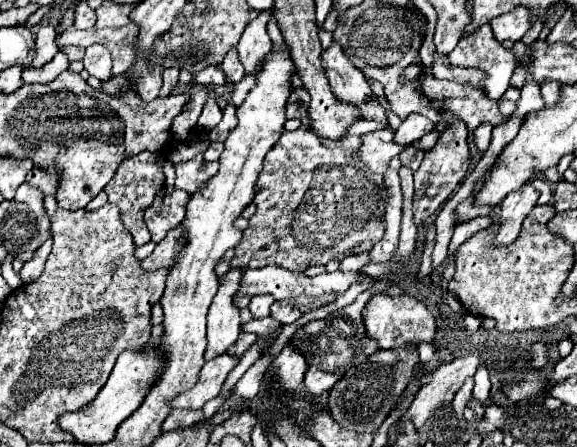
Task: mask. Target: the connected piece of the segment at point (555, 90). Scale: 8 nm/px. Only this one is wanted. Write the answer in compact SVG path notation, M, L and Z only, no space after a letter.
M548 81L540 85L540 93L546 105L556 105L560 101L560 87L556 81Z

